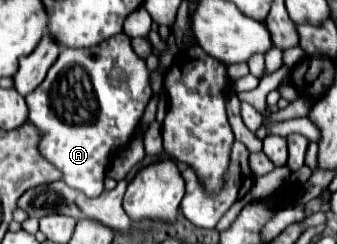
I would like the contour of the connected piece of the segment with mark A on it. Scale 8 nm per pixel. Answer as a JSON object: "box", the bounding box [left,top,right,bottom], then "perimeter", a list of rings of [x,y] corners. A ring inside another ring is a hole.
{"box":[26,33,150,198],"perimeter":[[[120,33],[90,49],[62,49],[56,63],[48,69],[46,79],[26,97],[26,105],[28,121],[32,121],[32,125],[40,131],[40,155],[44,155],[44,159],[48,159],[48,163],[62,173],[62,181],[68,187],[95,198],[102,195],[106,169],[134,135],[134,129],[150,99],[150,71],[146,69],[144,59],[132,51],[130,37]]]}

